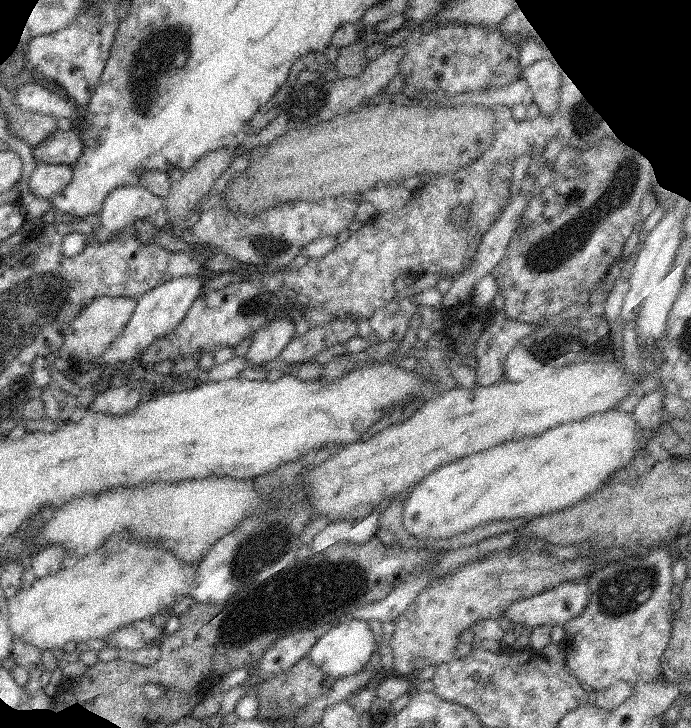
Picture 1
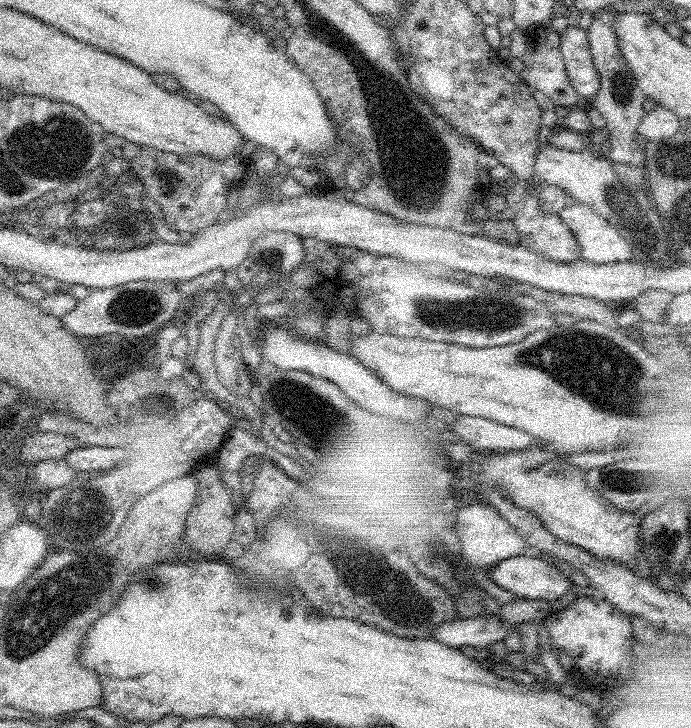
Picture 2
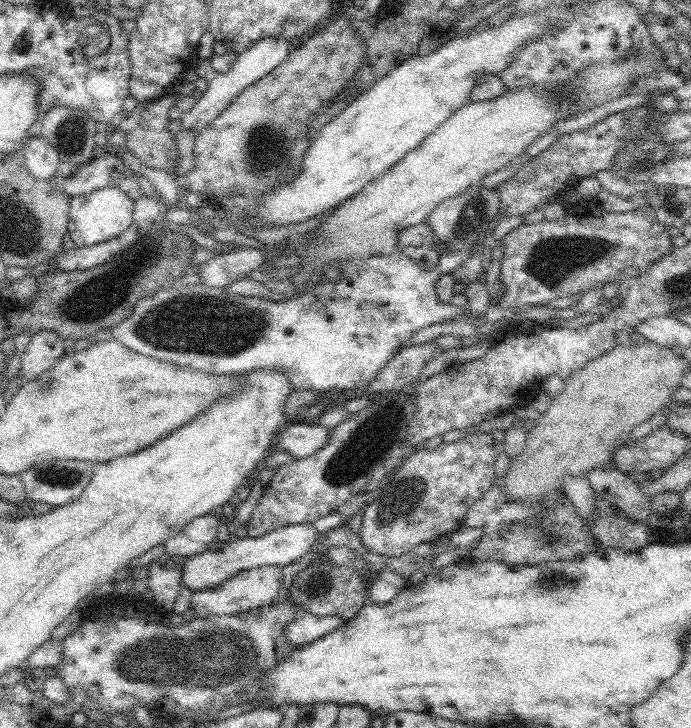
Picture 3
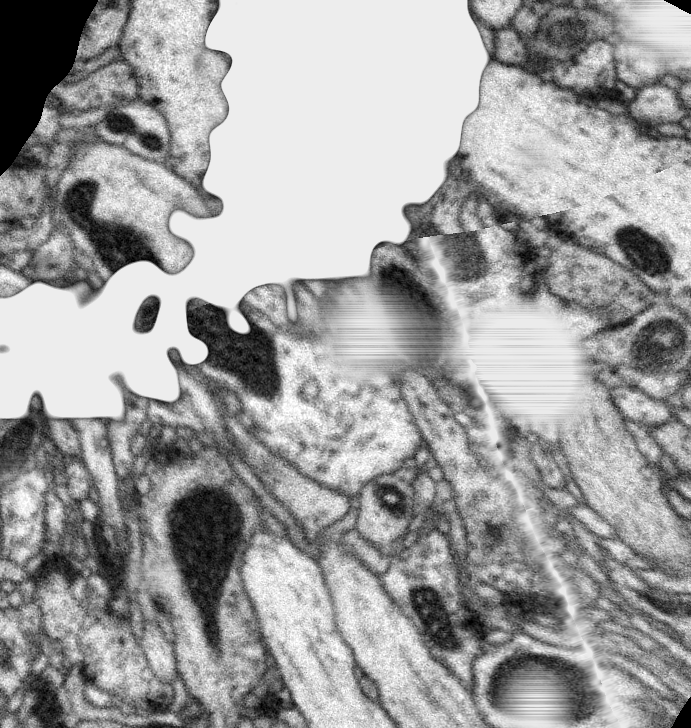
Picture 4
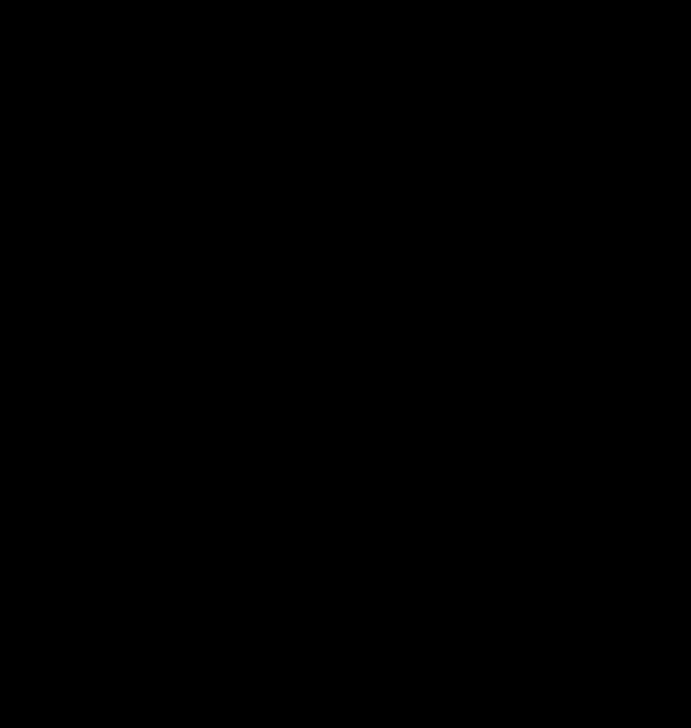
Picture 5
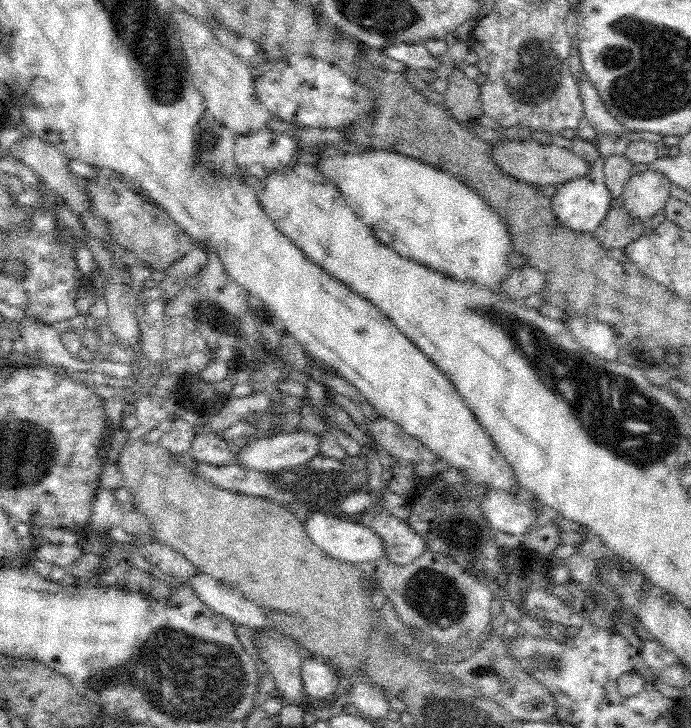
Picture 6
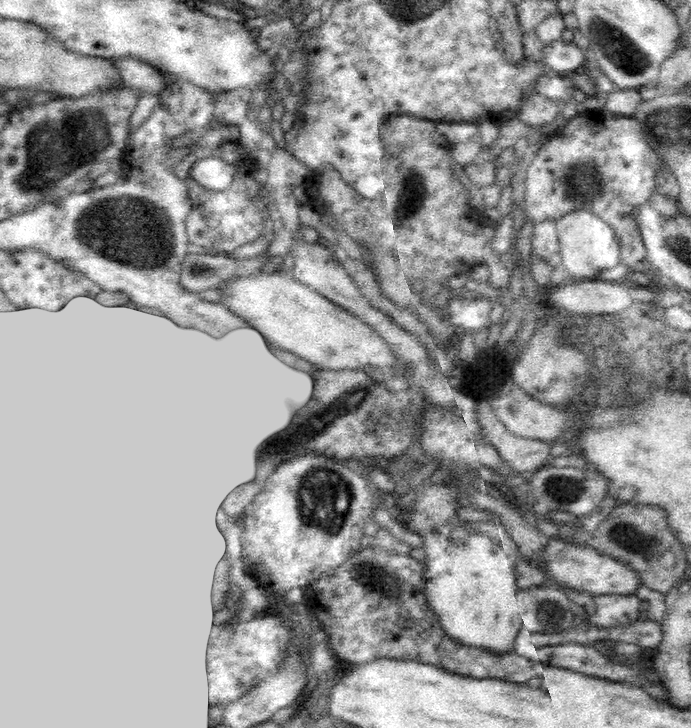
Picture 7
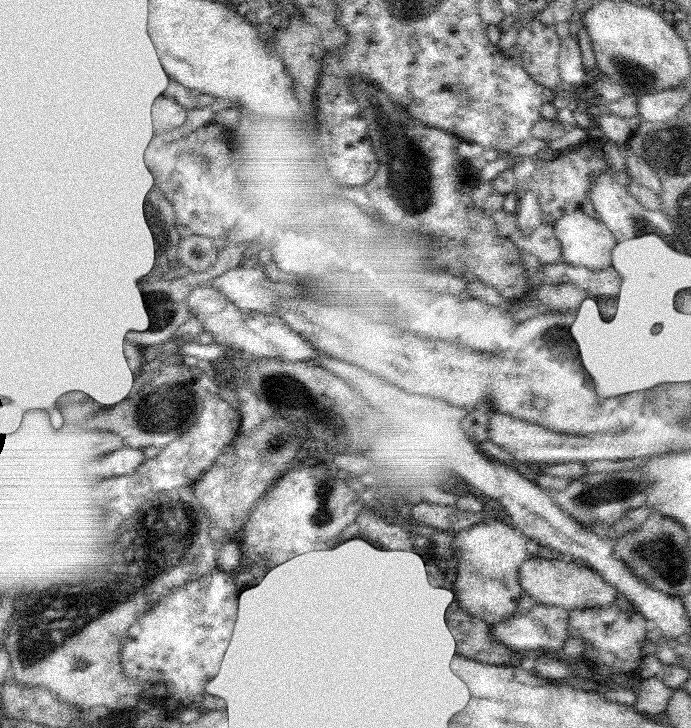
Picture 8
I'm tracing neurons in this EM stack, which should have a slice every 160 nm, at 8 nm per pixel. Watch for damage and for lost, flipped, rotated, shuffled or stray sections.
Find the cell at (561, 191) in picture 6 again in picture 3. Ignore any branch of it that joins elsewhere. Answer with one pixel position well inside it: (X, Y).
(93, 218)

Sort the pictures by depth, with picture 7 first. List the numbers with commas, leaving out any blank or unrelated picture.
7, 8, 2, 4, 3, 1, 6

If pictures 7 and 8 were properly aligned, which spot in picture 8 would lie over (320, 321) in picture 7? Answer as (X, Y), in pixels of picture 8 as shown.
(323, 310)

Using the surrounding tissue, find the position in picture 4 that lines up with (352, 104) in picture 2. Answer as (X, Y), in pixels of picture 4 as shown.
(239, 598)

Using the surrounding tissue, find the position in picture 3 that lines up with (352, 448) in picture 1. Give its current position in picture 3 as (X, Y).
(294, 307)

